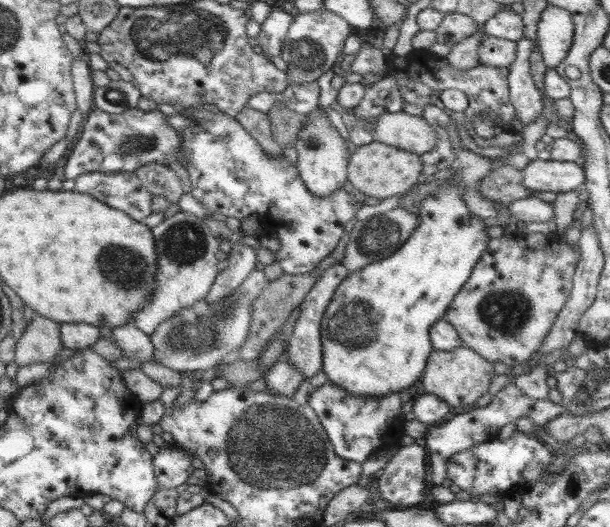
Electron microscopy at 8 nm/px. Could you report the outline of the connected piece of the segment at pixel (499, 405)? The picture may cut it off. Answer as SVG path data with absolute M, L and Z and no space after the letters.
M508 384L492 396L491 402L484 407L473 408L469 412L456 413L445 423L438 424L438 427L430 429L425 433L426 450L430 457L430 467L432 467L432 483L434 486L441 485L446 479L446 471L448 471L448 459L459 451L466 450L470 446L482 442L488 442L499 438L501 427L505 425L515 424L521 417L528 417L536 427L545 429L551 420L556 419L562 412L567 411L562 404L556 404L544 399L532 399L528 395L524 395L516 384Z

